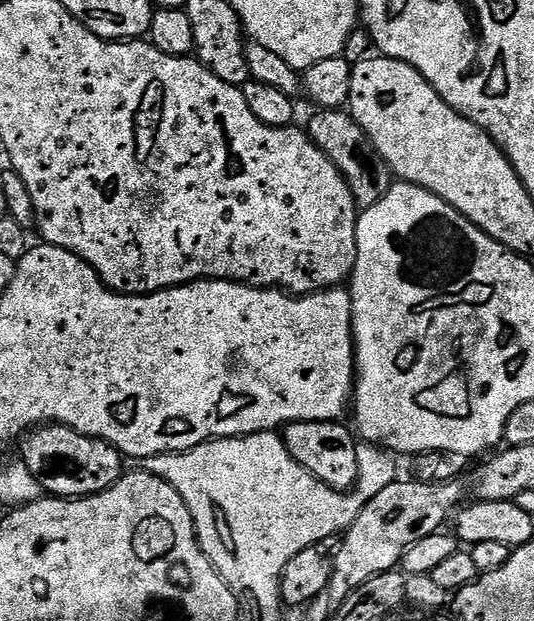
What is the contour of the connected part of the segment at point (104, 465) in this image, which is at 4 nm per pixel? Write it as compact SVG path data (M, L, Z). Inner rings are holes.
M51 424L37 427L23 438L23 445L22 460L26 463L26 467L30 467L30 475L34 475L34 479L38 479L38 483L42 483L45 494L53 497L75 499L101 493L110 487L114 487L114 483L118 483L118 479L123 477L126 472L125 458L114 446L98 440L97 437L82 435L68 425Z

